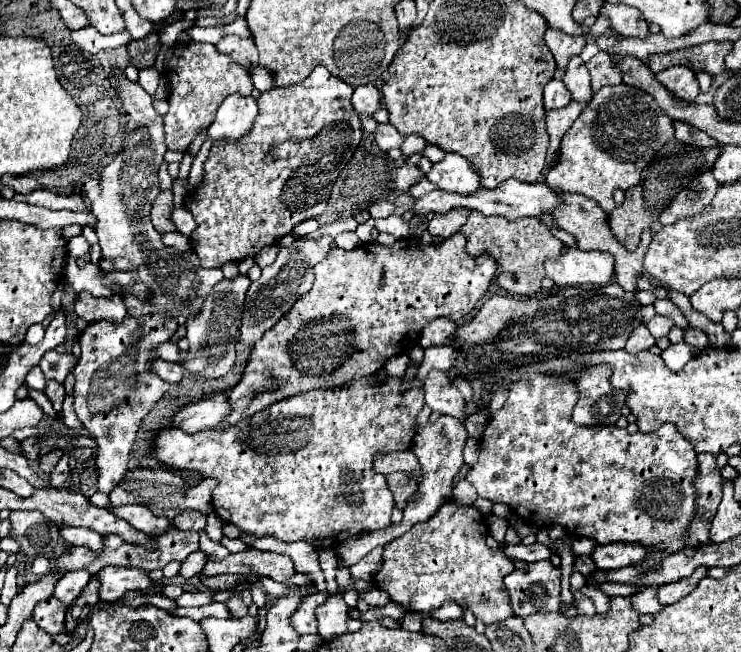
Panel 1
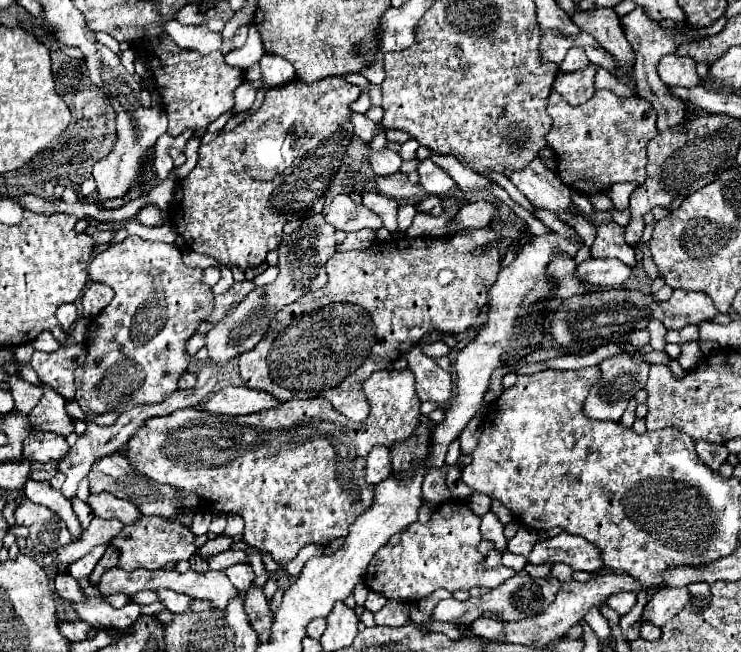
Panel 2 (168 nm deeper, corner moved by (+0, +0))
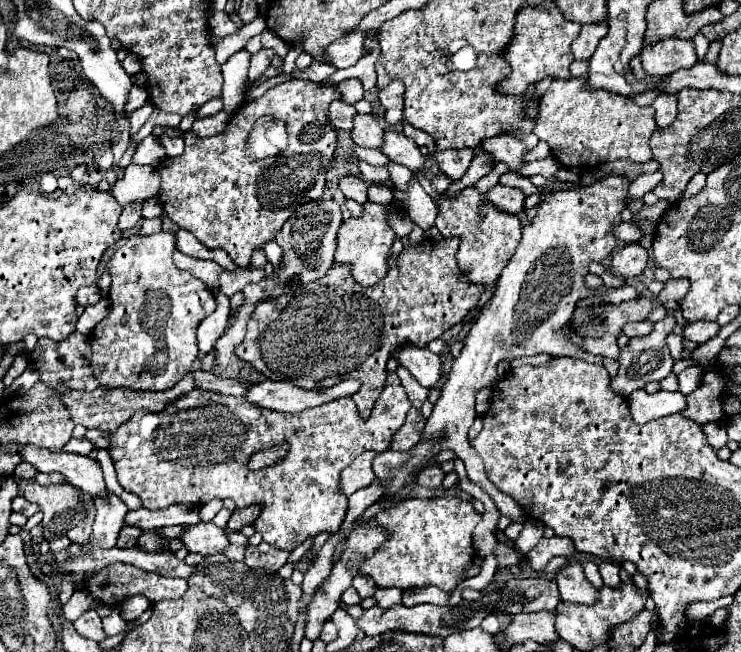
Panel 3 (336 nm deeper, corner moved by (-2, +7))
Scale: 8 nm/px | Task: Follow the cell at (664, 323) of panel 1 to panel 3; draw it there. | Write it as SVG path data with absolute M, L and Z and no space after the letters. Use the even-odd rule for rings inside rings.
M695 321L685 325L683 329L683 337L687 341L695 341L695 343L705 343L707 339L715 337L719 331L719 323L715 321Z

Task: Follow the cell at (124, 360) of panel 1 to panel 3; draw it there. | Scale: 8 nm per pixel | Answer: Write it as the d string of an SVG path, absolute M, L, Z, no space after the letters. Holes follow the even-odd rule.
M155 233L155 235L129 235L123 239L123 245L109 257L107 271L111 273L111 311L109 315L93 329L89 335L93 357L91 369L99 385L119 385L119 389L143 389L143 391L163 391L175 387L191 369L197 359L197 325L215 311L215 295L189 271L177 269L173 263L175 253L175 235L173 233Z

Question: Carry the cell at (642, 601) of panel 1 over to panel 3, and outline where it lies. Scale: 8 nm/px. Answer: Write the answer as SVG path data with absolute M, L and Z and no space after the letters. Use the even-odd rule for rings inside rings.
M601 563L601 565L599 565L599 573L601 573L601 577L603 577L603 583L605 583L607 587L611 587L611 589L615 589L615 587L621 585L621 575L619 575L619 571L621 571L621 567L619 567L617 563Z

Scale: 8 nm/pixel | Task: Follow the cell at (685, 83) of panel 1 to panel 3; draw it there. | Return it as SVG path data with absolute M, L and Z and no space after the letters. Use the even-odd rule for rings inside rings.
M663 39L653 47L641 51L643 69L653 75L675 73L677 69L689 69L697 63L693 41L681 39Z

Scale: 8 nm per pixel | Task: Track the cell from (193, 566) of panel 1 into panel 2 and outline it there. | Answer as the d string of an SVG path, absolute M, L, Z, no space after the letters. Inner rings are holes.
M221 534L221 536L217 536L217 538L209 540L203 548L199 548L199 552L197 552L197 554L205 560L205 556L213 556L213 554L217 554L217 552L229 550L229 548L231 548L231 544L233 544L233 538L231 538L231 536Z

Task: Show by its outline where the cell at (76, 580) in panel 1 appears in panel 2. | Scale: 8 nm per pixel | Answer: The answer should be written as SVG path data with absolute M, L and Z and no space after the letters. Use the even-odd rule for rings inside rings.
M95 546L89 554L85 554L83 558L79 558L77 562L73 562L73 564L69 566L69 574L71 574L75 580L87 578L87 576L93 572L95 564L99 562L99 558L105 554L105 548L107 548L107 546Z

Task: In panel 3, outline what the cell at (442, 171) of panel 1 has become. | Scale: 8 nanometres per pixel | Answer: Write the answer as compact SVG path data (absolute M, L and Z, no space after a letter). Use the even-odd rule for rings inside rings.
M387 131L385 133L385 143L381 151L395 163L401 163L409 167L413 173L419 173L425 167L425 157L421 149L403 133L397 131Z

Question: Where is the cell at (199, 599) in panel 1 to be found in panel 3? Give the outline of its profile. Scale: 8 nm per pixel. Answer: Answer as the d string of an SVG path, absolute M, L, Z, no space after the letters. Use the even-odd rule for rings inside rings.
M113 563L109 567L105 567L101 573L93 575L91 579L85 581L85 587L87 591L103 601L105 605L119 605L125 597L131 597L131 595L145 595L151 603L159 603L163 599L179 599L183 597L183 593L187 591L187 581L183 579L171 579L171 577L163 577L163 575L157 575L157 573L149 573L149 571L143 571L135 565L125 565L125 563Z

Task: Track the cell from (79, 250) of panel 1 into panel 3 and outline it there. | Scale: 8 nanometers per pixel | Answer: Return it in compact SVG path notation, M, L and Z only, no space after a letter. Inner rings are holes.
M129 203L123 207L123 213L119 217L119 229L133 229L141 219L141 203Z

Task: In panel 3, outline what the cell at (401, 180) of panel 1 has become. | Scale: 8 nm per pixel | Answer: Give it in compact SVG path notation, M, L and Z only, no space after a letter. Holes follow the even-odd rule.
M357 115L355 117L355 131L353 131L353 141L359 147L369 147L369 149L381 149L383 145L383 127L375 119L375 115Z

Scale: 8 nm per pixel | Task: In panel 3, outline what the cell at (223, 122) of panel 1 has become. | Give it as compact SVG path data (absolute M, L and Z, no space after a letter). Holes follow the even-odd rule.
M261 49L259 53L255 53L251 57L251 67L249 67L249 81L251 83L257 83L265 75L273 57L275 57L275 53L271 53L269 49Z

